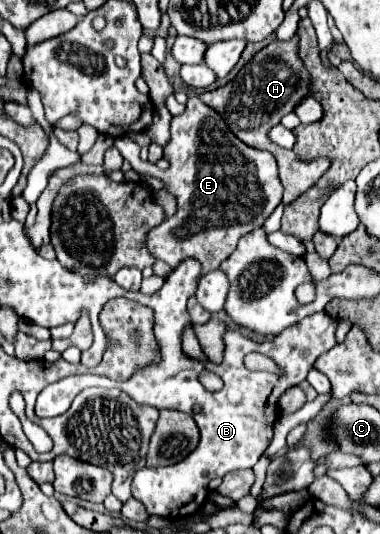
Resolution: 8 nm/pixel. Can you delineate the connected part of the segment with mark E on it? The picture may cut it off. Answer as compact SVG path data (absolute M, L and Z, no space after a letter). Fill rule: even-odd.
M191 96L187 100L185 112L181 116L175 116L171 122L171 142L165 146L165 156L163 156L171 164L169 170L159 170L157 166L143 162L135 152L135 142L127 136L117 138L115 144L123 154L123 158L131 162L133 170L137 170L141 176L149 174L161 178L167 184L165 190L173 192L179 202L177 214L173 218L167 218L165 224L153 228L153 232L149 232L149 250L153 252L155 258L167 262L171 268L177 268L187 258L201 262L199 278L217 270L221 262L227 260L229 254L235 250L243 234L261 228L263 222L271 216L271 212L279 206L283 196L283 186L279 180L277 162L273 154L241 144L241 140L237 140L237 136L233 136L233 132L227 128L225 120L213 108L203 104L199 96Z

